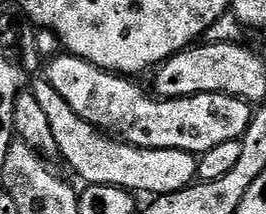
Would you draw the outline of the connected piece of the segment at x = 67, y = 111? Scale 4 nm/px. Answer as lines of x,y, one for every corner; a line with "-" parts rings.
38,76
30,85
30,91
48,116
58,152
76,170
83,183
116,185
117,188
140,194
146,192
152,194
151,196
170,195
195,183
198,174
198,159
195,153
136,147
99,131
80,118
45,77

